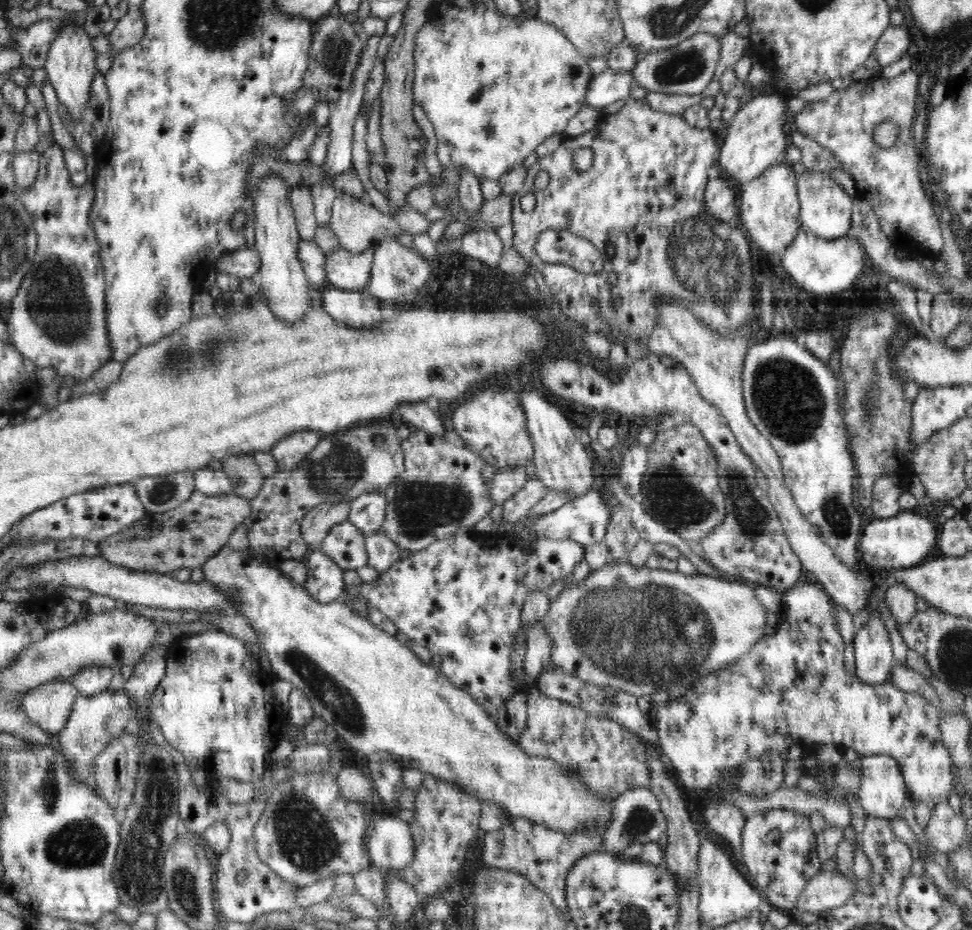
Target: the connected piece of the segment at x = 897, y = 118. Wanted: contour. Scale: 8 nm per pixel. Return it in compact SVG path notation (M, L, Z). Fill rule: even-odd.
M907 70L894 78L878 76L863 82L854 81L845 90L835 89L835 92L832 92L824 101L814 102L814 104L806 103L803 110L796 114L792 121L793 129L812 141L818 142L822 148L828 148L829 152L838 158L841 163L840 168L854 179L860 194L868 192L874 196L874 214L878 217L882 231L901 254L912 258L938 256L945 244L940 232L939 219L932 210L932 203L926 197L922 185L921 169L923 167L920 161L920 151L914 142L913 125L919 110L916 108L918 97L918 74ZM886 120L899 126L898 141L892 148L880 148L872 139L876 124L882 124Z

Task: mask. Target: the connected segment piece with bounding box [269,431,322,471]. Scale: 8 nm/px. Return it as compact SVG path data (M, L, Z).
M296 431L280 439L270 449L270 454L277 461L281 470L297 467L302 459L305 459L309 452L315 448L322 434L318 431Z

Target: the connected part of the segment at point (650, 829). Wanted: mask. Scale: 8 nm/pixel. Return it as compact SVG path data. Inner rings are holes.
M631 788L611 801L611 819L603 830L603 839L597 850L612 856L618 855L630 845L657 841L666 831L667 820L652 789Z

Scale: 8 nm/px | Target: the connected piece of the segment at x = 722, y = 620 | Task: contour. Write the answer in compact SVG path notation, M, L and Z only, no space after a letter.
M613 561L606 563L600 568L590 572L588 577L583 581L572 579L566 584L564 590L554 602L550 602L548 614L542 618L546 635L552 639L552 660L551 664L556 669L560 669L566 674L578 677L584 682L595 684L596 686L611 686L626 691L634 696L651 695L653 690L666 690L670 698L680 696L689 688L702 680L706 675L714 674L718 670L729 666L738 660L742 660L742 656L746 656L754 644L758 644L762 640L762 636L766 636L765 626L769 617L769 612L757 600L754 594L753 584L743 582L730 582L730 580L722 580L712 576L682 574L677 570L664 570L662 568L650 569L644 564L641 567L634 567L630 561Z

